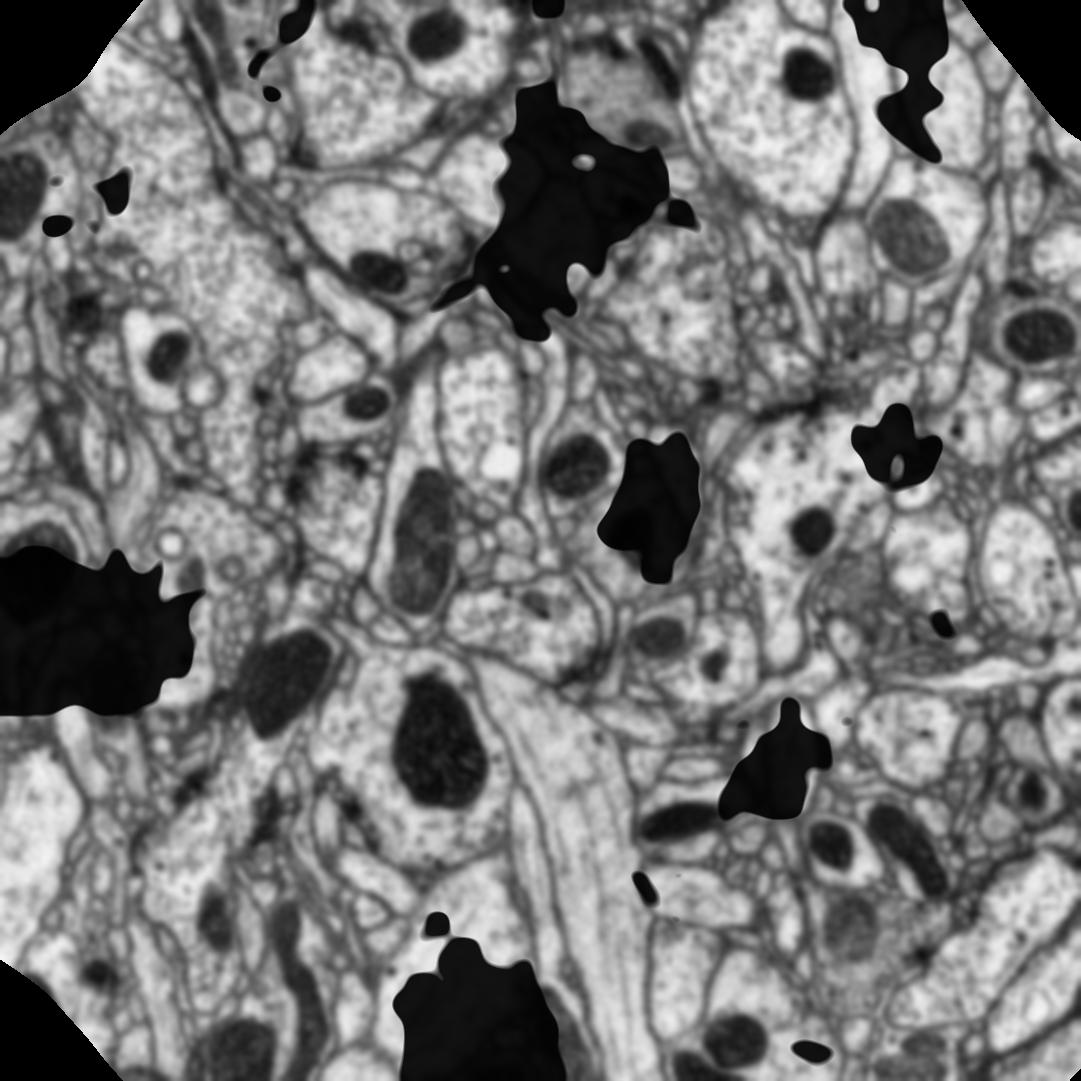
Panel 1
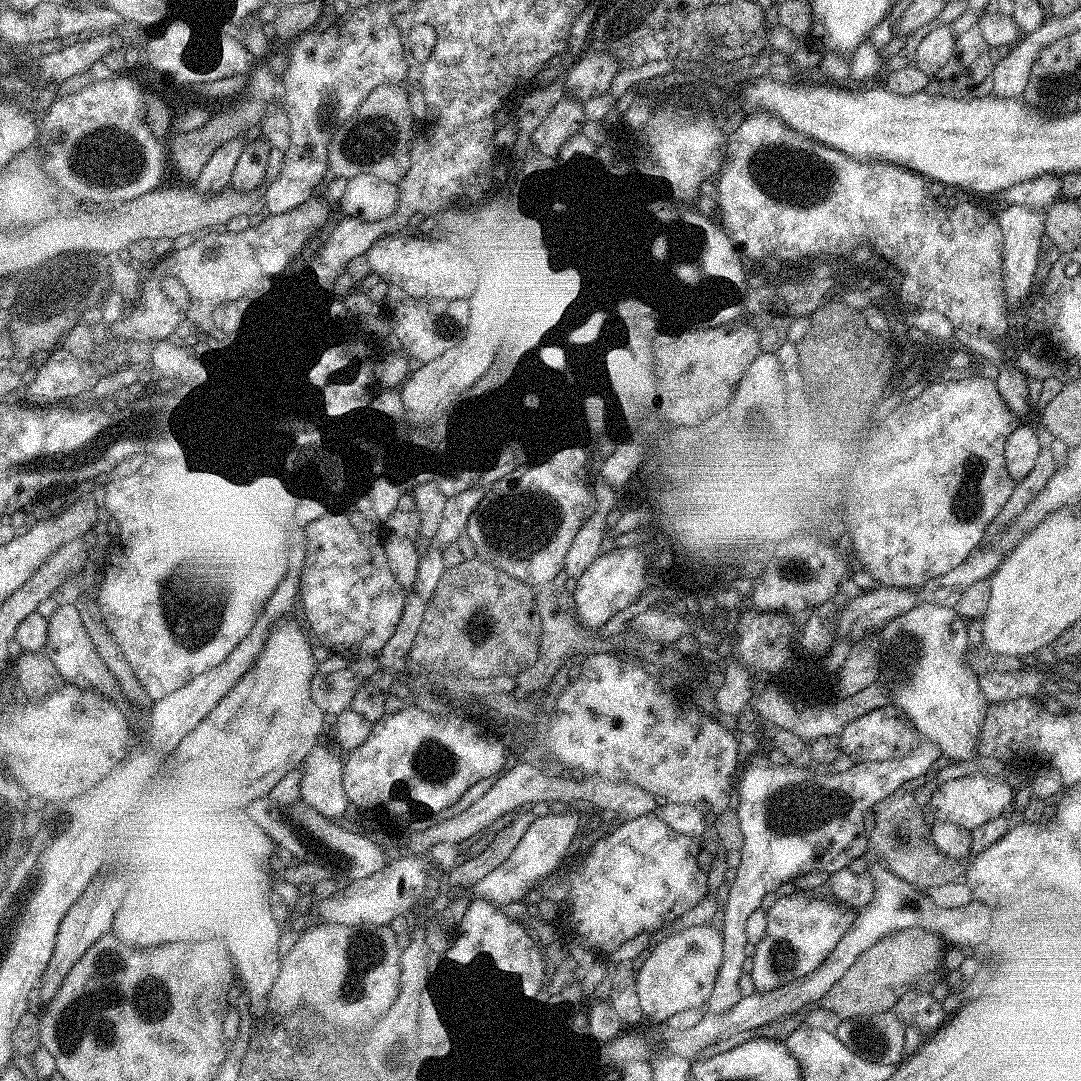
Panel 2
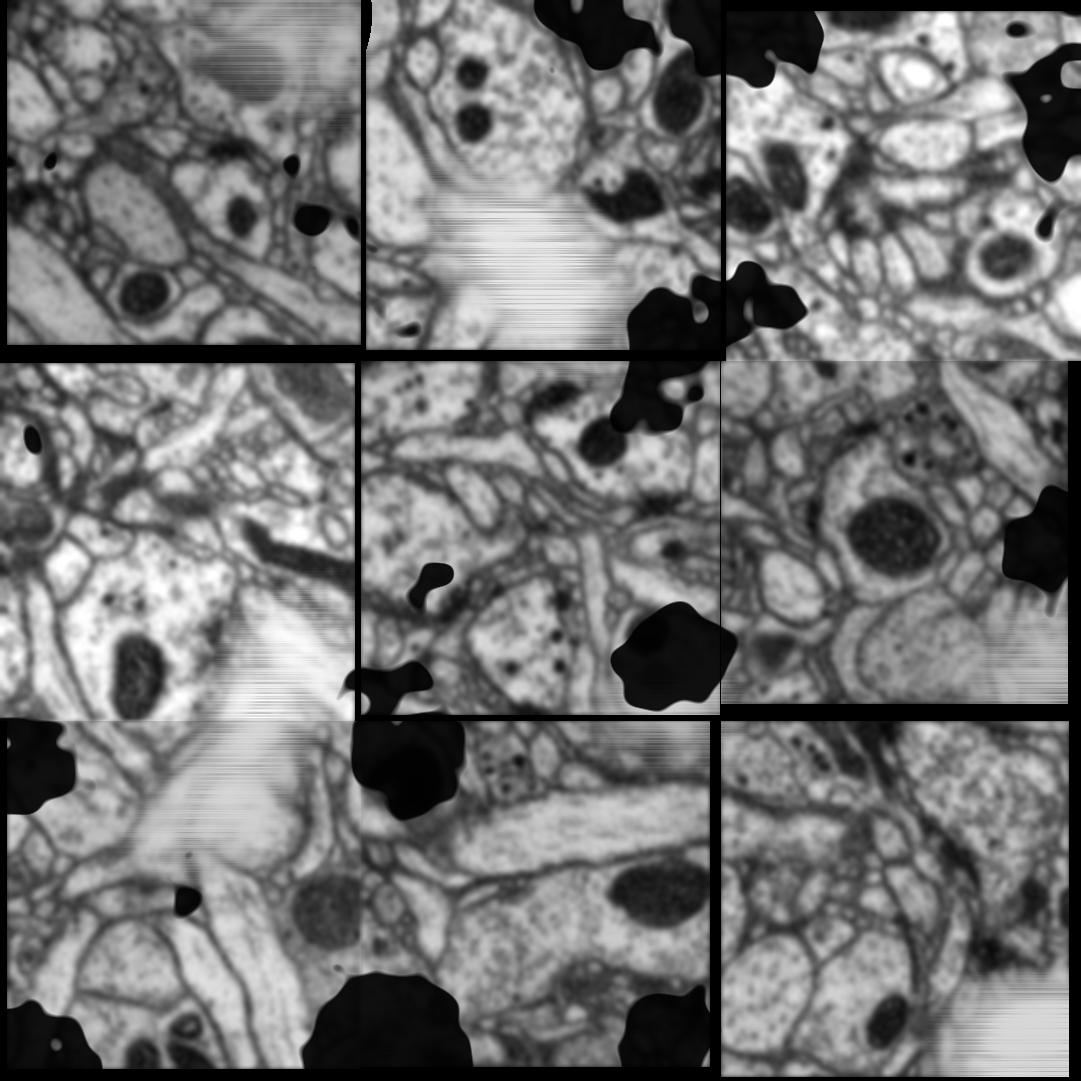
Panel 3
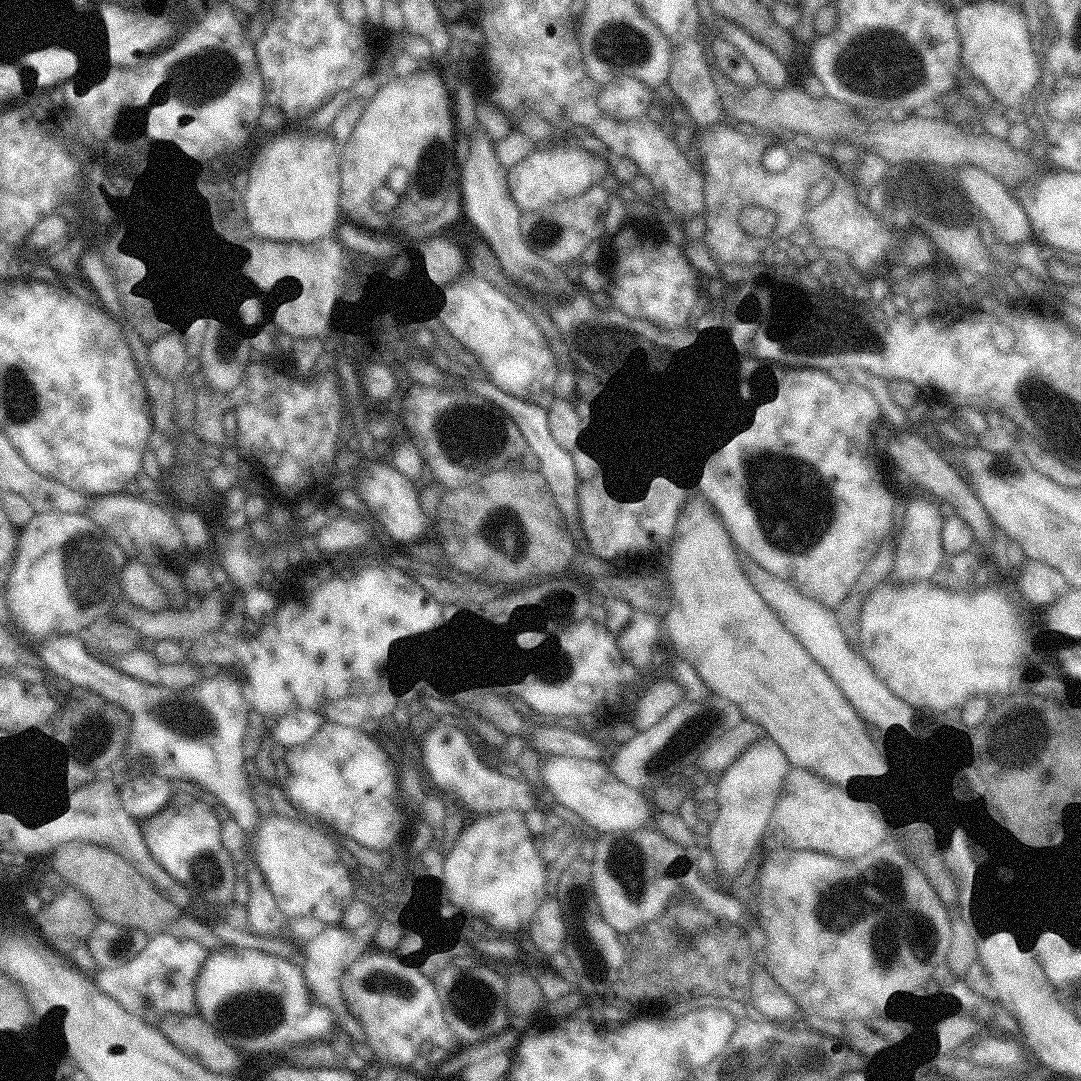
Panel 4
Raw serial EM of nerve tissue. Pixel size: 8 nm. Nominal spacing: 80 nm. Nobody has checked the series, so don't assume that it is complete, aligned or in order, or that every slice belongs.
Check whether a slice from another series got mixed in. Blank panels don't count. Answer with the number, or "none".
none

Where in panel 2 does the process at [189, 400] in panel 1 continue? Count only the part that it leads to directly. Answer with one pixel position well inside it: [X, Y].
[366, 198]

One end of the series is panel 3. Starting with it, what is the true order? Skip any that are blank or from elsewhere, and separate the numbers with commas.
3, 2, 4, 1

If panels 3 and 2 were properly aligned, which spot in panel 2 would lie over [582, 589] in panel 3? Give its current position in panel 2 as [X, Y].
[439, 912]

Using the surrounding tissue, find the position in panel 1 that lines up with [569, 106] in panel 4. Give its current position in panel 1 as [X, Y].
[252, 345]

